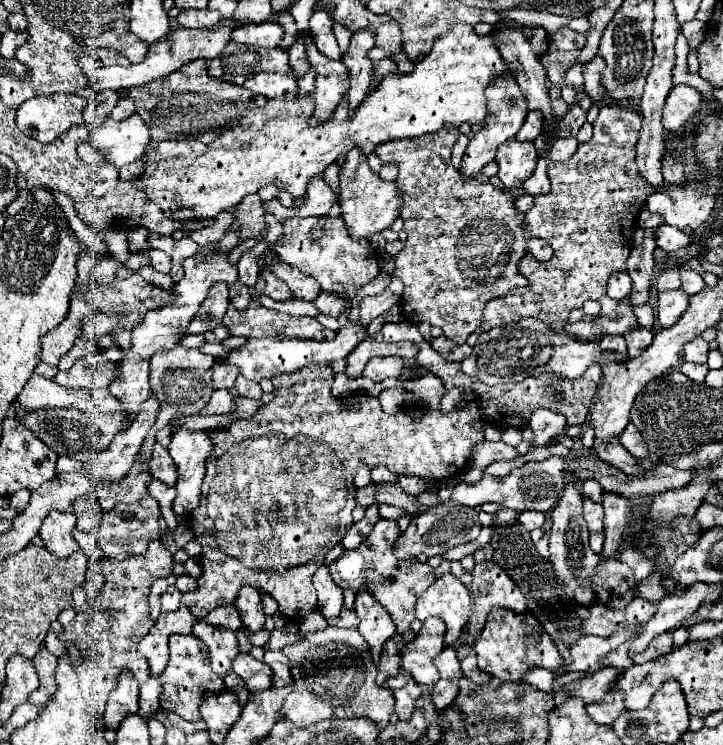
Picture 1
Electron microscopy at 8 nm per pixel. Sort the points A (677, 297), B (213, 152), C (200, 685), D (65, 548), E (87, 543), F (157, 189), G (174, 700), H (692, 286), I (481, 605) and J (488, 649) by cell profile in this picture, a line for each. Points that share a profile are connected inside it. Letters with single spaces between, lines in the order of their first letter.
A
B F
C G
D
E
H
I
J

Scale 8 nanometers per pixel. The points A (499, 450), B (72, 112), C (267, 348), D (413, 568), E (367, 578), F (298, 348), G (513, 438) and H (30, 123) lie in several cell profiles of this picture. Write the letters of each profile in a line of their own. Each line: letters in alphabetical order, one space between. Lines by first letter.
A
B H
C F
D E
G

